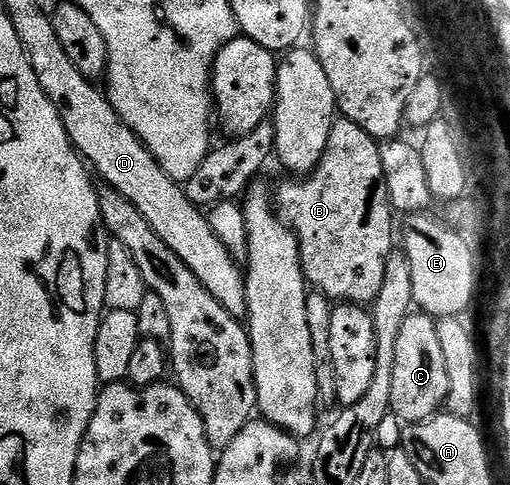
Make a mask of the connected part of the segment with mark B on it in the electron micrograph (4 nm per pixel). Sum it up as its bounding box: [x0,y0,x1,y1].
[275,117,395,304]

